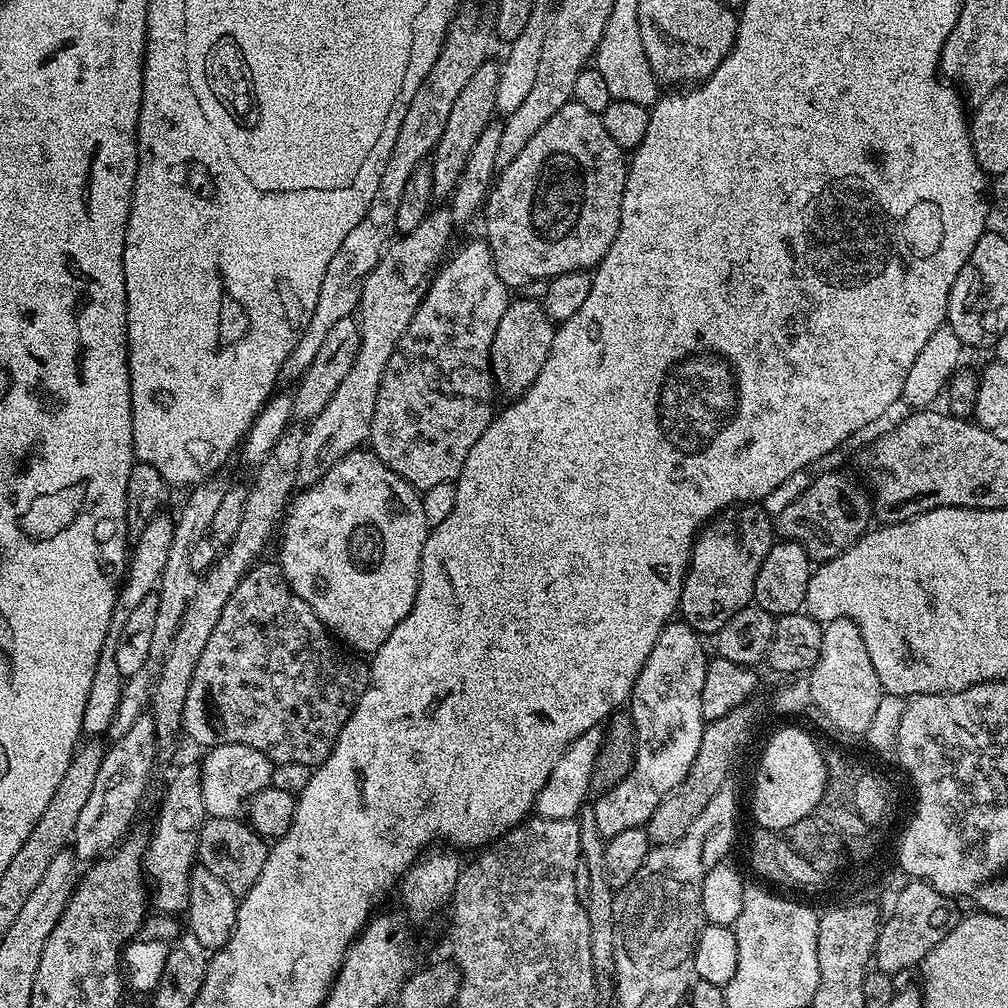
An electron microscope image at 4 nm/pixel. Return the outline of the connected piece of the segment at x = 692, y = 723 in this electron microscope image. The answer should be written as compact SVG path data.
M670 622L658 634L658 642L634 682L630 715L636 731L636 761L618 786L599 793L594 801L594 819L605 838L622 834L622 830L645 827L650 814L658 810L658 802L686 778L698 755L706 723L702 714L702 682L706 682L710 659L700 640L701 633L690 625Z

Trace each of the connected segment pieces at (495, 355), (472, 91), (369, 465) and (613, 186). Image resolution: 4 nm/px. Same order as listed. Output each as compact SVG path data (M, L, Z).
M513 299L508 305L506 314L502 314L502 322L498 322L498 330L492 343L490 367L495 387L499 391L501 388L508 398L523 396L526 389L534 382L534 378L538 378L550 354L555 333L554 321L544 312L543 303L539 299Z
M486 62L474 70L470 82L458 94L454 106L450 109L450 118L446 122L446 130L442 130L442 138L438 138L436 149L430 157L434 170L433 201L440 202L443 198L451 197L454 186L458 186L458 178L462 178L462 170L466 170L466 158L470 150L474 150L474 142L478 142L478 134L487 124L493 123L496 112L496 91L498 90L499 67L495 63Z
M357 450L346 454L346 458L338 461L321 480L307 485L303 491L291 501L282 520L284 537L280 540L280 557L278 557L280 568L284 571L284 577L288 579L288 585L292 587L294 594L298 594L298 598L305 600L310 606L310 610L314 610L314 614L318 614L318 618L333 637L339 638L349 649L355 650L357 653L374 654L382 646L382 642L386 642L386 638L390 638L394 626L398 626L398 622L402 622L402 618L406 618L406 614L410 614L410 606L414 606L414 598L420 581L422 546L430 531L421 497L418 495L417 489L407 484L398 474L394 474L394 470L387 468L371 450Z
M569 102L566 106L562 106L562 110L558 110L558 114L554 114L554 118L550 118L544 123L542 130L538 130L538 134L534 134L534 138L530 138L530 142L526 142L526 147L520 151L518 158L514 158L514 162L510 162L510 166L499 169L492 190L488 194L488 201L482 209L483 220L485 219L483 235L492 251L494 270L498 270L498 278L502 278L502 282L509 290L524 288L527 284L534 283L535 280L547 282L558 274L592 270L602 262L606 250L610 250L610 246L618 234L622 214L622 194L628 177L628 166L629 161L626 159L625 149L620 148L618 142L614 142L614 138L610 138L610 134L606 134L606 126L602 126L600 113L586 110L586 106L581 104Z

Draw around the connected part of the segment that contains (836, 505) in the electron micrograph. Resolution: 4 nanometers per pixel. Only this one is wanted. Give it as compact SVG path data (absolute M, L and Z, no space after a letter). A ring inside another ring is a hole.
M823 471L824 474L816 477L776 516L777 533L783 539L802 544L809 560L816 564L833 560L851 544L855 544L869 531L874 520L871 495L863 487L860 489L858 485L852 484L849 476L840 471Z

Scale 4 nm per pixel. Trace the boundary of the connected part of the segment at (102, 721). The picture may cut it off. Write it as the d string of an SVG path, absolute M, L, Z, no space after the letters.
M161 514L147 524L144 531L140 532L134 540L134 545L129 555L128 567L124 583L117 593L114 610L111 611L110 626L107 627L106 638L103 639L103 648L99 654L98 666L95 667L94 680L87 695L86 708L83 711L83 733L90 738L105 735L117 712L121 692L124 690L124 677L118 670L117 648L119 639L122 638L123 627L126 626L132 611L138 610L143 598L151 595L159 585L159 576L166 566L166 557L170 550L173 538L174 522L167 515Z

